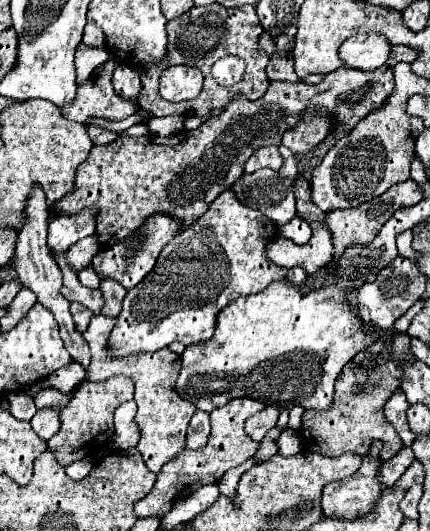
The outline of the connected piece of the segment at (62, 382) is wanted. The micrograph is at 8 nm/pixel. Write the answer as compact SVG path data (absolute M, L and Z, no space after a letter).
M73 362L73 368L61 368L61 372L53 372L53 376L49 376L49 380L43 380L41 384L35 384L33 388L27 390L27 394L35 394L37 390L45 388L45 386L53 386L61 392L71 392L81 380L85 380L85 368L79 366L77 362Z

